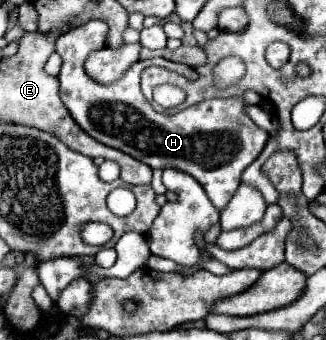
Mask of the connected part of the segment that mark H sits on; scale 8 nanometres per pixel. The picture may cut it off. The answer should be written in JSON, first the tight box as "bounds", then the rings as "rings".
{"bounds":[55,20,269,210],"rings":[[[91,20],[85,26],[79,26],[60,36],[56,42],[55,50],[63,58],[63,66],[57,76],[61,84],[59,96],[71,118],[97,142],[117,148],[151,168],[177,168],[191,174],[203,186],[213,206],[217,210],[223,210],[235,194],[243,170],[265,148],[269,140],[267,132],[263,132],[255,122],[251,122],[245,112],[245,100],[239,96],[203,100],[173,116],[155,112],[141,92],[141,72],[147,66],[157,64],[175,72],[197,74],[187,64],[171,62],[165,58],[151,58],[135,62],[125,72],[125,76],[111,86],[97,84],[83,72],[83,60],[87,60],[91,50],[103,48],[103,38],[107,36],[107,30],[107,24]]]}

